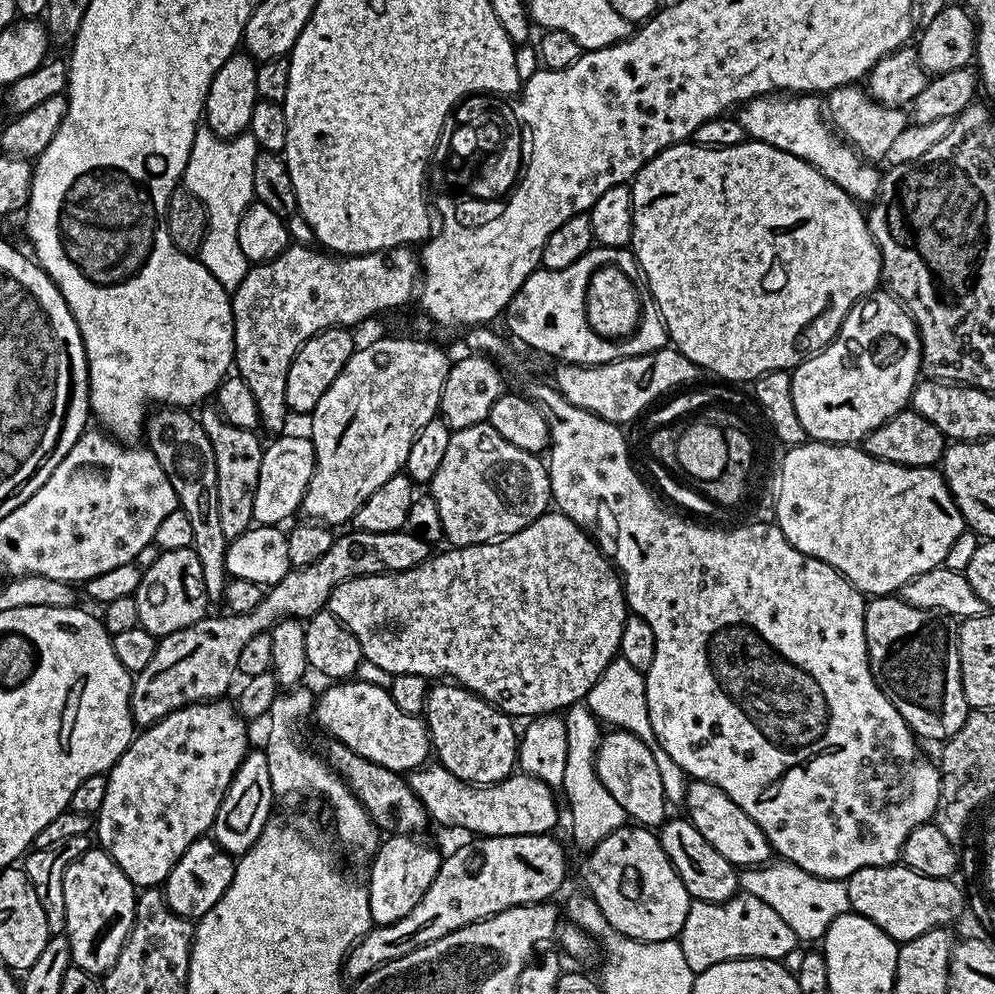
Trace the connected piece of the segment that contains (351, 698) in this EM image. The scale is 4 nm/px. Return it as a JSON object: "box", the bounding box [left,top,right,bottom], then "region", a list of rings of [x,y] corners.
{"box":[314,678,433,774],"region":[[[359,678],[336,682],[319,693],[314,720],[329,728],[331,739],[342,742],[362,758],[392,772],[407,774],[423,765],[433,751],[427,723],[420,716],[404,713],[395,705],[389,689],[367,684]]]}

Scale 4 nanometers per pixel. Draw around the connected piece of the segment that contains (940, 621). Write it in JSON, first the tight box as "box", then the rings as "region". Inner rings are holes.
{"box":[864,594,970,742],"region":[[[893,594],[873,596],[865,603],[864,625],[868,660],[880,689],[917,737],[943,742],[958,734],[970,709],[962,690],[957,621],[942,612],[910,606]]]}

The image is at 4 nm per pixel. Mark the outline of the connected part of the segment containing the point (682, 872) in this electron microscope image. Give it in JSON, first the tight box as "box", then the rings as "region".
{"box":[658,818,737,904],"region":[[[687,818],[665,819],[664,823],[659,825],[658,835],[666,858],[670,858],[678,878],[682,878],[682,886],[686,886],[692,900],[705,900],[721,904],[729,900],[731,896],[737,895],[737,865],[722,858],[722,854],[718,854],[718,850],[714,850],[714,846],[710,846],[710,842],[706,842],[706,838],[702,838],[702,834],[698,834],[698,830],[693,826],[691,820]]]}

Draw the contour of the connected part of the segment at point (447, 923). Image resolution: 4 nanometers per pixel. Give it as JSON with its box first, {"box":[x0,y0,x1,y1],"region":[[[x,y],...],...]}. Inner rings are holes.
{"box":[346,835,568,978],"region":[[[555,835],[542,836],[481,836],[472,838],[469,844],[453,850],[440,862],[440,869],[426,894],[406,914],[406,918],[398,918],[393,924],[382,924],[373,927],[362,939],[357,940],[352,951],[348,953],[346,972],[349,977],[359,978],[370,974],[378,966],[390,962],[394,958],[402,958],[410,954],[410,950],[418,950],[446,934],[459,928],[465,928],[476,920],[484,920],[487,916],[498,914],[507,908],[519,904],[539,904],[553,899],[552,895],[564,884],[564,875],[568,872],[568,860],[564,857],[564,848],[555,840]]]}

